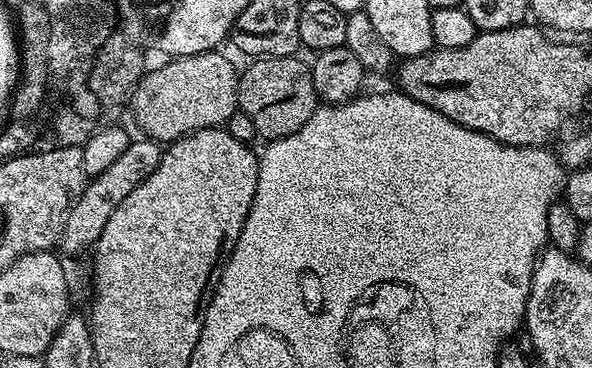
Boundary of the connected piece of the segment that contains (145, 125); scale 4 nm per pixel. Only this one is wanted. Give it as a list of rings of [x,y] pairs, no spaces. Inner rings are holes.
[[[220,51],[178,57],[165,62],[165,65],[149,73],[147,70],[130,93],[130,113],[136,116],[136,125],[144,132],[141,134],[154,141],[171,143],[199,129],[227,126],[230,115],[238,112],[238,69]]]

